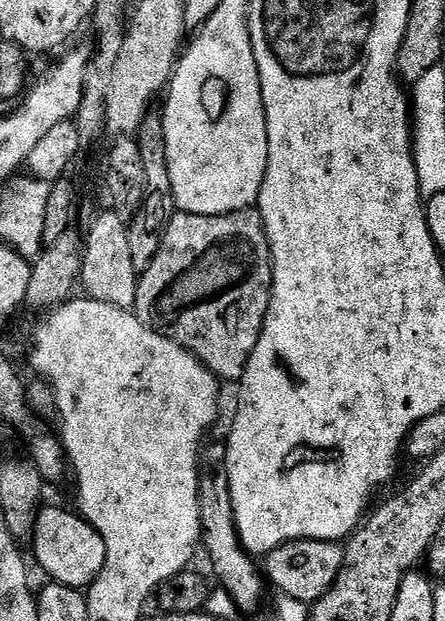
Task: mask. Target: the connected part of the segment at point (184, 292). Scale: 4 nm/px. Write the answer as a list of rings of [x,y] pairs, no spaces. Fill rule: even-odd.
[[[257,209],[220,216],[178,212],[167,224],[156,256],[137,279],[138,291],[132,310],[144,325],[195,354],[199,362],[219,379],[238,380],[246,371],[248,360],[260,340],[273,279],[270,245]]]

